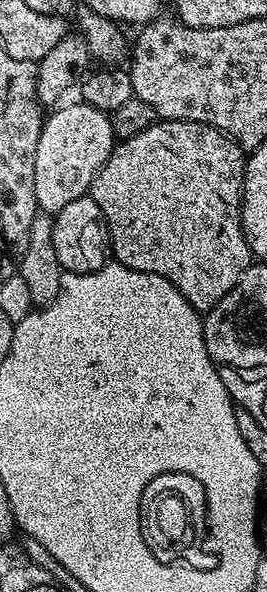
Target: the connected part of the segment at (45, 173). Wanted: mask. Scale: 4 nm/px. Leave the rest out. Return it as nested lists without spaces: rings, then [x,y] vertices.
[[[76,101],[70,107],[58,106],[53,116],[46,118],[39,133],[39,149],[35,149],[35,201],[38,208],[45,213],[62,211],[79,197],[89,193],[89,186],[95,181],[99,169],[111,157],[115,140],[113,137],[113,121],[106,112],[95,109],[84,101]]]

